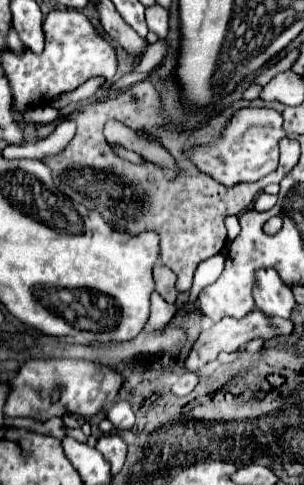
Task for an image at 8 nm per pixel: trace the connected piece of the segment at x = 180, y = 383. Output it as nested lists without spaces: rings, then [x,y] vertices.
[[[185,373],[185,375],[181,375],[179,379],[177,379],[177,383],[173,385],[173,393],[175,395],[179,395],[179,397],[183,397],[183,395],[187,395],[187,393],[191,393],[193,391],[193,387],[197,385],[197,375],[195,373]]]

